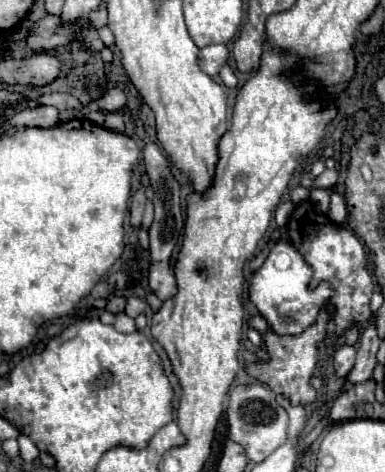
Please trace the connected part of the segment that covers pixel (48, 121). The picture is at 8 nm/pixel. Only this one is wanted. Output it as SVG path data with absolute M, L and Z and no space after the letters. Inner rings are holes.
M38 104L34 108L26 108L22 112L16 112L12 116L12 120L8 120L8 124L4 124L4 128L8 126L40 126L40 128L50 128L58 124L58 110L54 106L44 106Z

